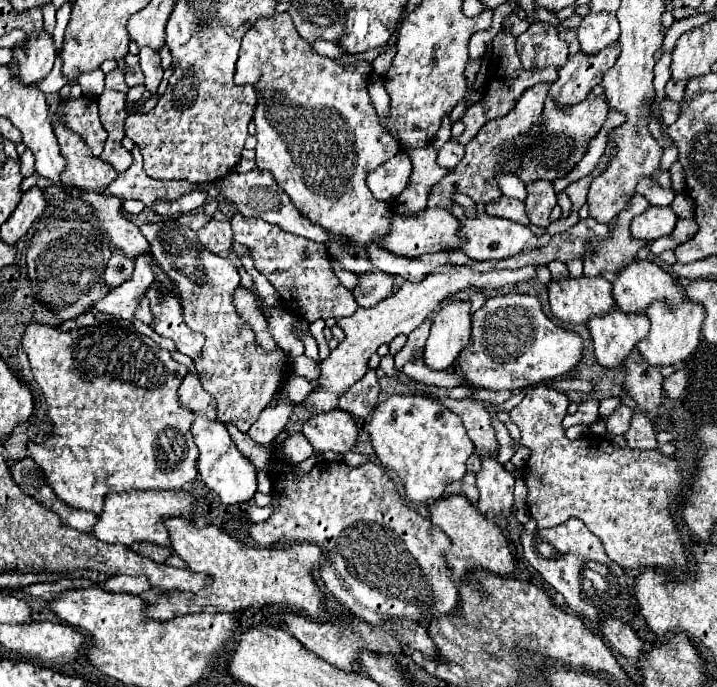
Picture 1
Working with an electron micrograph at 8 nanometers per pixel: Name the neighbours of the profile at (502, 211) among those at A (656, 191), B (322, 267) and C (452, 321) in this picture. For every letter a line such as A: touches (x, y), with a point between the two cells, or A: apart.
A: apart
B: apart
C: apart

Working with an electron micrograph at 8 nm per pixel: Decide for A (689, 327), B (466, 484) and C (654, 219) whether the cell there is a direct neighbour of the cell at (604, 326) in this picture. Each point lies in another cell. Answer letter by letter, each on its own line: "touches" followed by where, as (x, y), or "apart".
A: touches (648, 330)
B: apart
C: apart

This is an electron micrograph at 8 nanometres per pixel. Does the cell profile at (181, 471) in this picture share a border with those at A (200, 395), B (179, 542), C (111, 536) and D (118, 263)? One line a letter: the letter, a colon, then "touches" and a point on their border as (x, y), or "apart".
A: touches (179, 401)
B: apart
C: touches (136, 489)
D: touches (126, 280)

